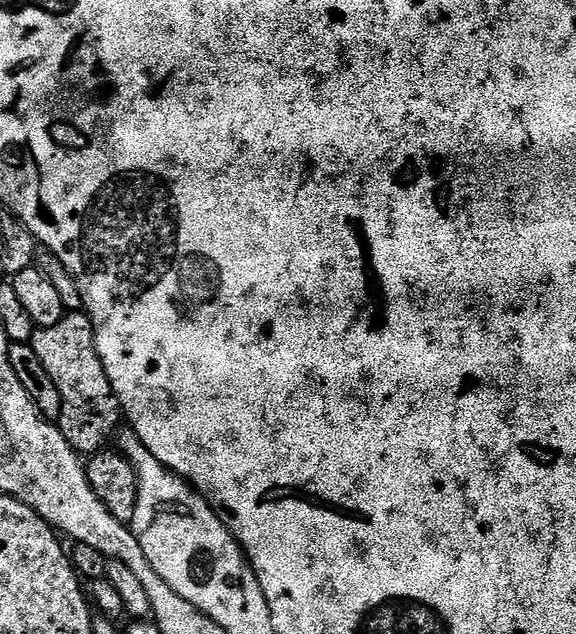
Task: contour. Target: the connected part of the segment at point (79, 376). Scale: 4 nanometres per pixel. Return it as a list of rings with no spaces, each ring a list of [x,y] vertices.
[[[83,311],[68,312],[58,326],[37,328],[30,341],[34,354],[38,354],[46,374],[54,378],[62,398],[58,427],[77,454],[95,454],[105,447],[108,439],[117,435],[122,424],[120,403],[110,386],[110,378],[102,366],[96,349],[96,332],[92,321]]]

